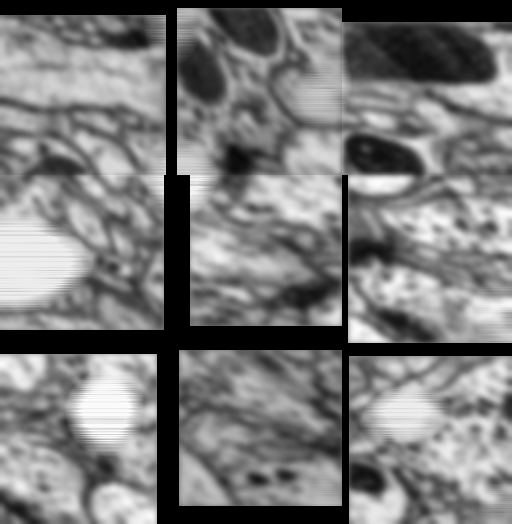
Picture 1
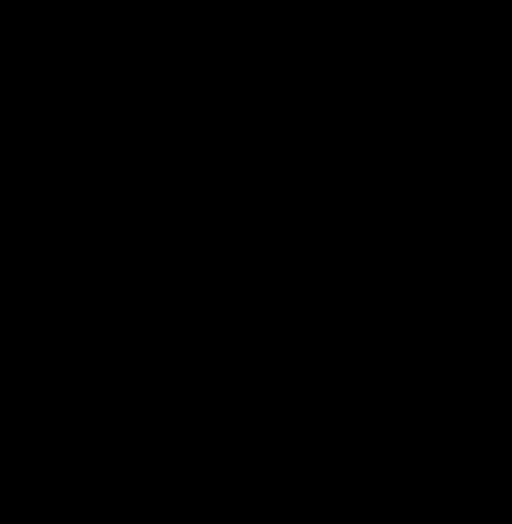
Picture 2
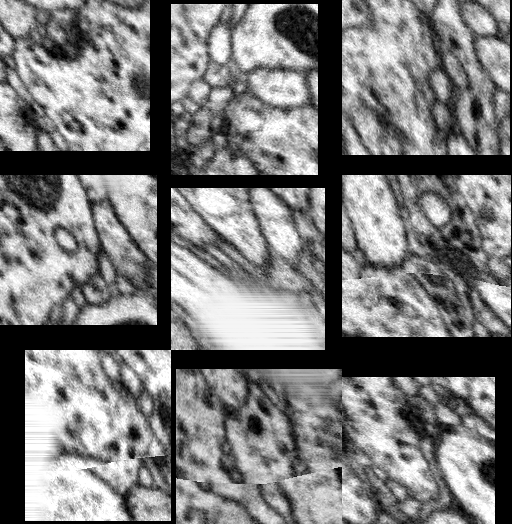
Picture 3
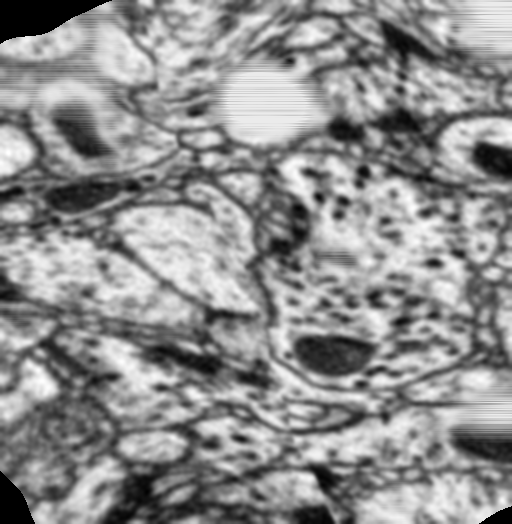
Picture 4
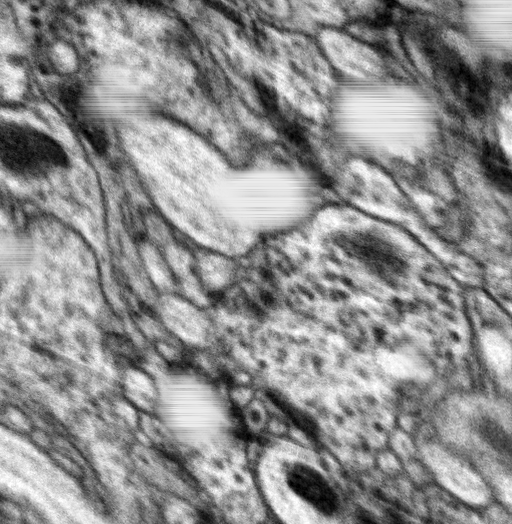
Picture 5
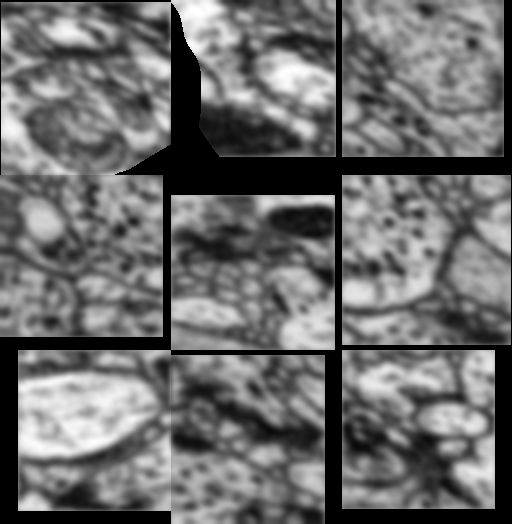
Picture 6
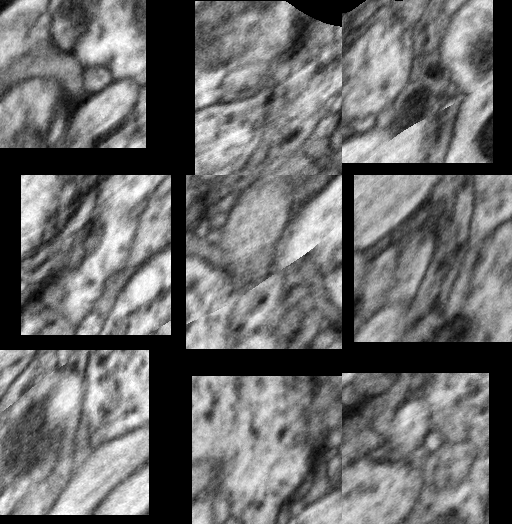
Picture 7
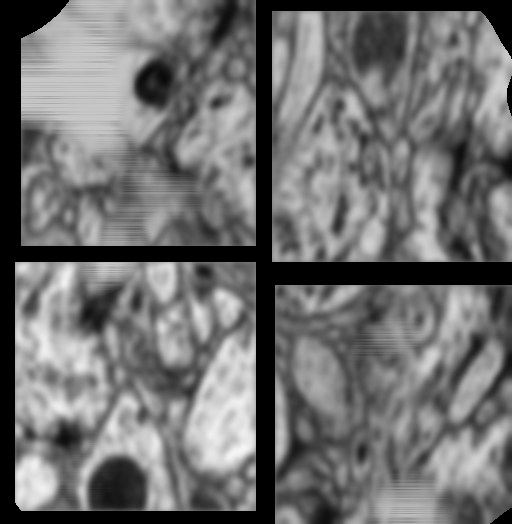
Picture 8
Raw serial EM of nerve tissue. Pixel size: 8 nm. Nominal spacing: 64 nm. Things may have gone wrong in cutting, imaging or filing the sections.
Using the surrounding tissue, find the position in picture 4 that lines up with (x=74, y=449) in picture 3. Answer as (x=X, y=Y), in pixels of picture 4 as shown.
(x=129, y=256)

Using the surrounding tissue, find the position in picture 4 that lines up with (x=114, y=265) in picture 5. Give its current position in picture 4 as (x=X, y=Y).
(x=188, y=113)

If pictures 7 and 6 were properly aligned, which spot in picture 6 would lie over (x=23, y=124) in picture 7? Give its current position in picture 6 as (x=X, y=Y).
(x=371, y=454)

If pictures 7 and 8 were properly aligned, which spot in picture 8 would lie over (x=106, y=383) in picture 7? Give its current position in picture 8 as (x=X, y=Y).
(x=350, y=126)

